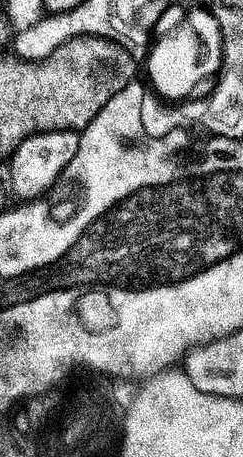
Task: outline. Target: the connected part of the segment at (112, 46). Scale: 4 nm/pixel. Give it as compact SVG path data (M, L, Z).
M91 34L84 38L74 38L57 52L53 52L48 59L37 63L23 63L22 66L22 104L25 112L35 112L39 118L47 121L51 126L72 126L74 131L82 132L87 128L83 122L91 126L93 120L111 100L121 92L125 92L132 82L136 81L141 70L141 62L138 62L124 43L116 42L113 38L94 38Z

